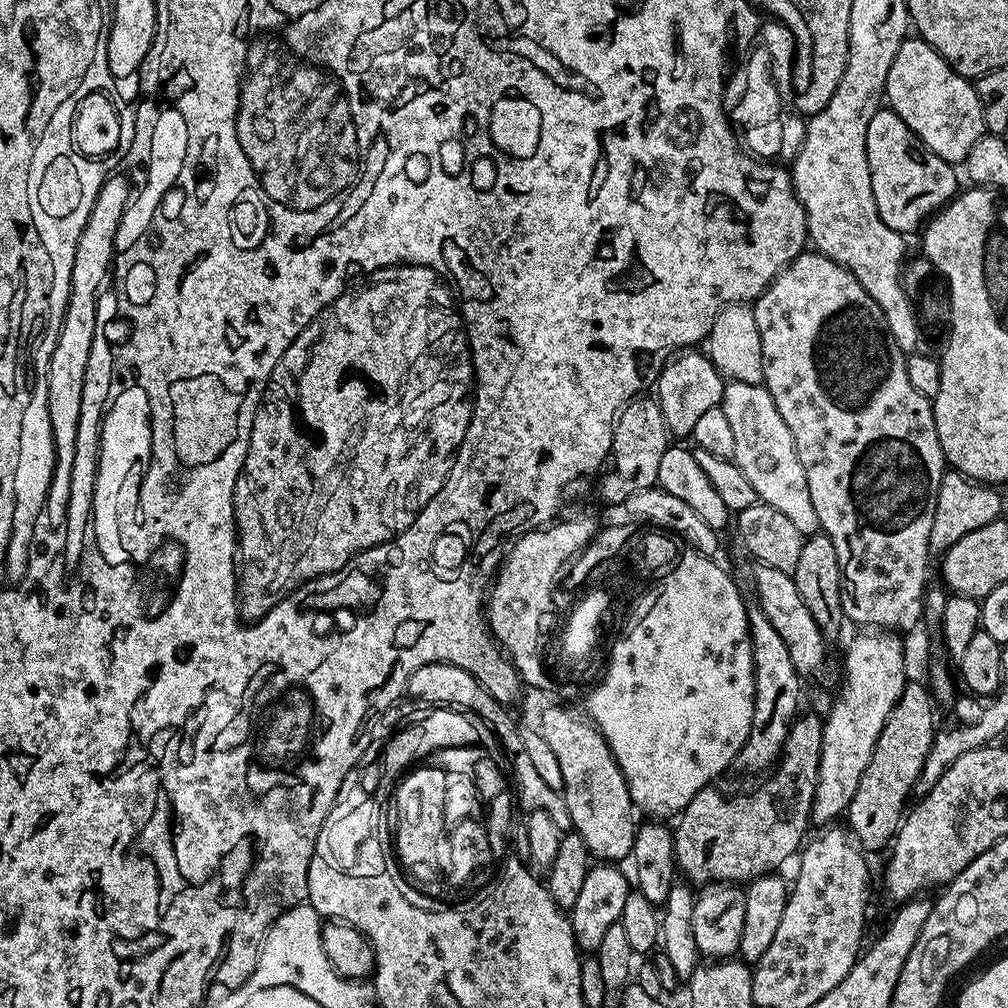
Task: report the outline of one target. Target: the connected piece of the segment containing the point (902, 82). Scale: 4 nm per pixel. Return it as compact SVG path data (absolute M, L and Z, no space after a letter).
M906 38L902 46L898 46L898 54L894 54L894 66L890 66L890 74L886 78L884 87L887 107L910 126L910 130L924 147L930 149L938 158L953 166L967 161L974 142L985 135L982 106L978 102L978 94L973 81L966 76L959 76L945 60L934 51L925 40L919 38Z

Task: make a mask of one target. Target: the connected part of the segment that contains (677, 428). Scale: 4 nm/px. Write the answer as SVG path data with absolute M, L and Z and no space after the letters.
M684 350L668 360L654 383L654 391L660 395L658 410L666 418L666 426L673 437L691 437L694 426L706 410L721 407L724 398L725 377L712 364L703 351Z

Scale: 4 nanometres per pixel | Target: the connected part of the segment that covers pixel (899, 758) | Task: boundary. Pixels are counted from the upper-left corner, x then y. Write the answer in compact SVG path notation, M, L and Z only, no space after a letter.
M909 679L902 690L902 698L894 710L890 710L890 718L886 718L886 726L882 726L882 734L878 734L870 766L866 766L866 774L862 774L862 782L858 782L858 790L846 813L847 827L865 853L871 854L879 848L887 849L900 829L906 812L904 803L916 788L938 731L932 704L934 697L931 687L927 683L919 684Z

